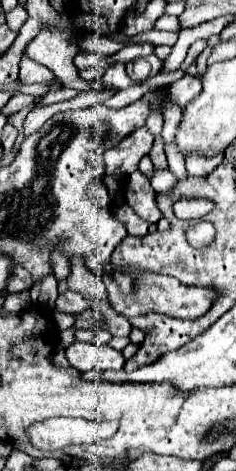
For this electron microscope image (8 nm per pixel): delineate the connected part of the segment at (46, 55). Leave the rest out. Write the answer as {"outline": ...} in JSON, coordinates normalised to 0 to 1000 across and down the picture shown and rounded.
{"outline":[[[191,59],[114,96],[106,117],[216,146],[233,163],[267,172],[275,185],[309,185],[326,193],[419,195],[453,189],[500,193],[487,185],[445,180],[424,168],[398,172],[335,168],[326,142],[309,138],[309,121],[326,117],[326,108],[335,100],[309,83],[309,70],[233,68]]]}

